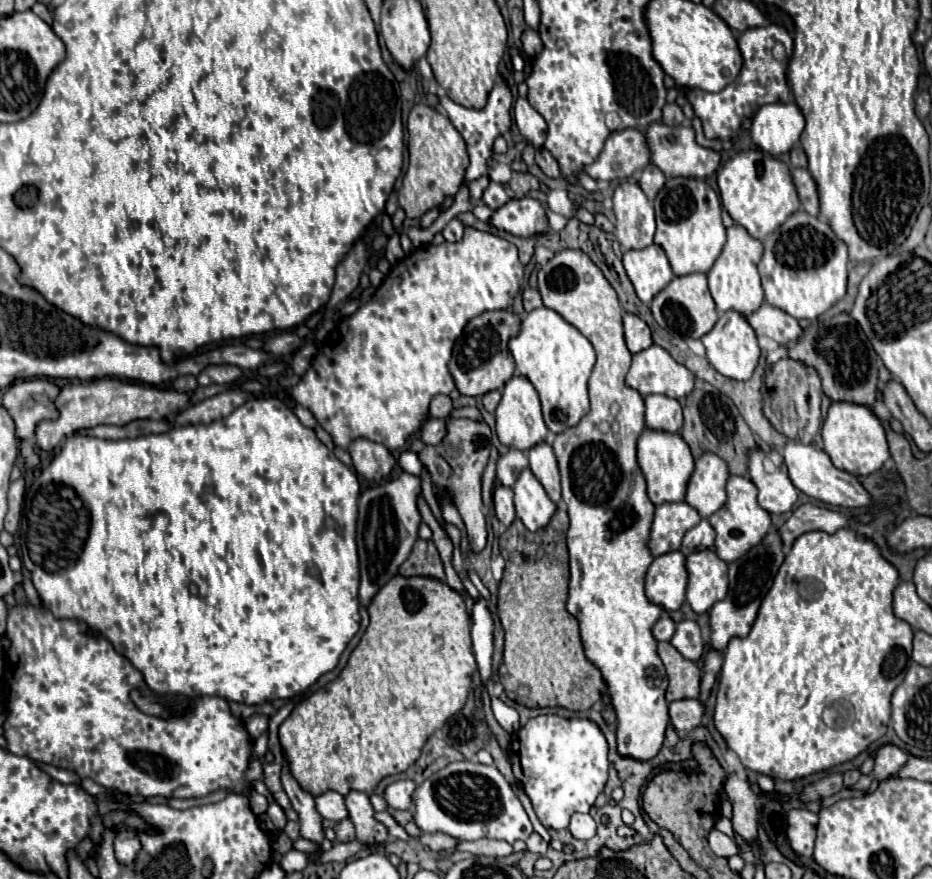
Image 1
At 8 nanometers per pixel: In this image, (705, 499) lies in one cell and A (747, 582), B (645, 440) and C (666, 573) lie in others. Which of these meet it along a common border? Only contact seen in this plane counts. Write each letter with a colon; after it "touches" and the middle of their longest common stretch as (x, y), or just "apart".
A: apart
B: touches (689, 479)
C: apart

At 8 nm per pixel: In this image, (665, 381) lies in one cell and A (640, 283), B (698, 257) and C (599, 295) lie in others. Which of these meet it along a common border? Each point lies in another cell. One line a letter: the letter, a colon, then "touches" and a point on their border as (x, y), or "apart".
A: apart
B: apart
C: touches (629, 385)

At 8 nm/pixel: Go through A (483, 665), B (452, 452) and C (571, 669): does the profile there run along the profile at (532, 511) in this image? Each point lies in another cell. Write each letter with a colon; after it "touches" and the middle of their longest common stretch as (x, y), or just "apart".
A: apart
B: apart
C: touches (538, 529)

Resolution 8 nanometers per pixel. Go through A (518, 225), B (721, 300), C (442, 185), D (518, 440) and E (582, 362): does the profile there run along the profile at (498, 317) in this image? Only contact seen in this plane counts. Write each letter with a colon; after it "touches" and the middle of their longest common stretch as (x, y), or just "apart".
A: apart
B: apart
C: apart
D: touches (507, 380)
E: touches (508, 346)

